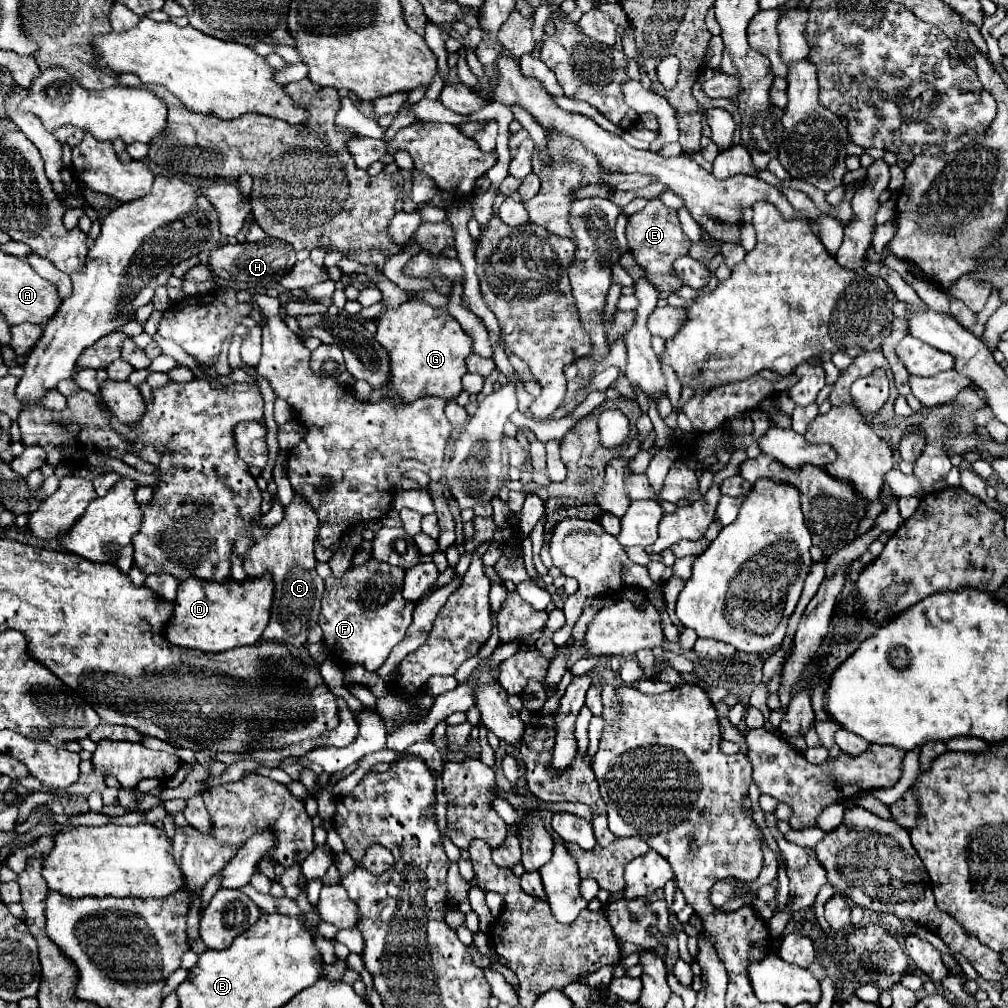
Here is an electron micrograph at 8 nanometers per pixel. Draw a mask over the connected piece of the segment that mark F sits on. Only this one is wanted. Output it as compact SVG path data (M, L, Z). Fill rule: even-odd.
M371 558L363 566L351 566L341 578L329 576L325 580L319 626L323 628L323 642L329 648L331 658L347 664L363 664L369 672L375 672L383 666L393 646L405 638L405 630L413 622L415 604L403 598L403 574L403 568L387 566L385 562L375 562L375 558Z

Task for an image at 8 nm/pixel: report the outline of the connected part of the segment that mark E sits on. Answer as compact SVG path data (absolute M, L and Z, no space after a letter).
M658 198L649 200L641 211L632 214L629 218L627 240L629 240L629 248L633 252L635 262L647 272L651 282L659 286L657 290L661 290L663 294L671 294L683 286L683 282L679 282L679 278L673 274L673 262L675 258L687 256L693 242L683 234L675 210L663 206Z

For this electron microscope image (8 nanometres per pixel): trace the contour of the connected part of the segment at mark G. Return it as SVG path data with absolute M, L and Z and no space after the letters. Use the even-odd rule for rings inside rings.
M409 298L395 310L383 312L377 320L375 340L391 354L391 390L405 402L421 396L451 400L461 392L461 378L467 372L465 358L473 352L473 338L447 312L437 310L421 298Z

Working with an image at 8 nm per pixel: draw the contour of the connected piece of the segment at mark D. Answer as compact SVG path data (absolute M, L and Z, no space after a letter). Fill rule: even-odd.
M187 578L179 584L177 606L173 620L167 626L167 640L193 650L203 652L225 652L237 646L257 644L269 618L271 598L275 584L271 578L247 578L237 582L203 582L203 578Z

